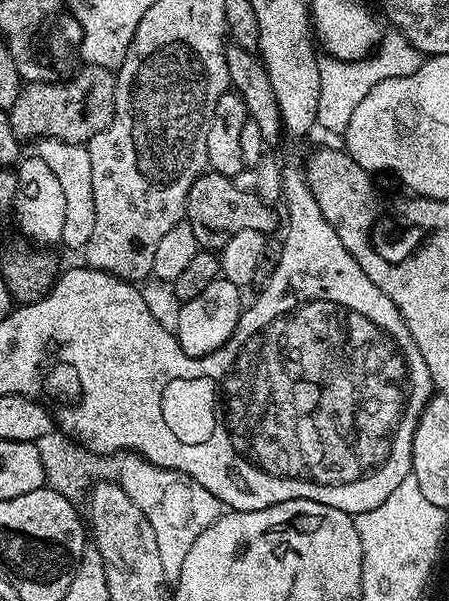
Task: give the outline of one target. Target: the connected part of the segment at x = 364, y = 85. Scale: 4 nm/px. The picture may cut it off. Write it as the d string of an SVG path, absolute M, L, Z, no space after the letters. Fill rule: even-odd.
M390 30L378 41L377 48L361 60L319 59L320 102L318 103L317 127L327 128L330 132L345 133L352 118L352 110L364 102L364 94L388 78L404 78L420 70L424 56L406 41L405 35L397 30Z

